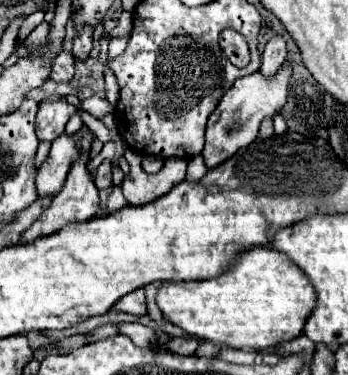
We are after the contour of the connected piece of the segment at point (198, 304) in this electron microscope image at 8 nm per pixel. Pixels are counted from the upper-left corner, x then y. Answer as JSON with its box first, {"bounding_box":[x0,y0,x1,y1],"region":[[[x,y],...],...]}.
{"bounding_box":[157,248,317,350],"region":[[[253,248],[237,256],[235,266],[211,280],[163,282],[157,306],[169,322],[199,340],[237,350],[265,350],[291,342],[317,306],[317,294],[307,274],[279,250]]]}

